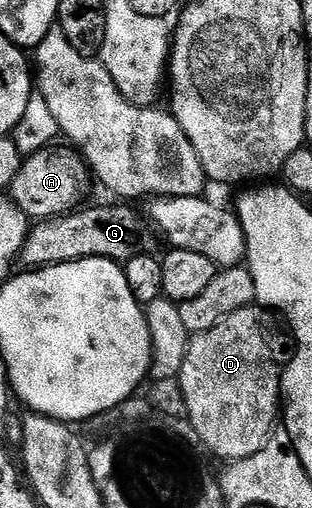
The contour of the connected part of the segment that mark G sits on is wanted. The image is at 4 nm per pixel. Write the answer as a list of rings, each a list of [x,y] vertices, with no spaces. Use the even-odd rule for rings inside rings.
[[[119,205],[123,206],[79,208],[58,218],[36,221],[30,227],[18,261],[24,262],[27,268],[59,266],[62,262],[76,262],[82,258],[108,258],[122,264],[138,254],[152,253],[156,249],[152,227],[139,219],[137,211],[127,207],[130,205]]]

